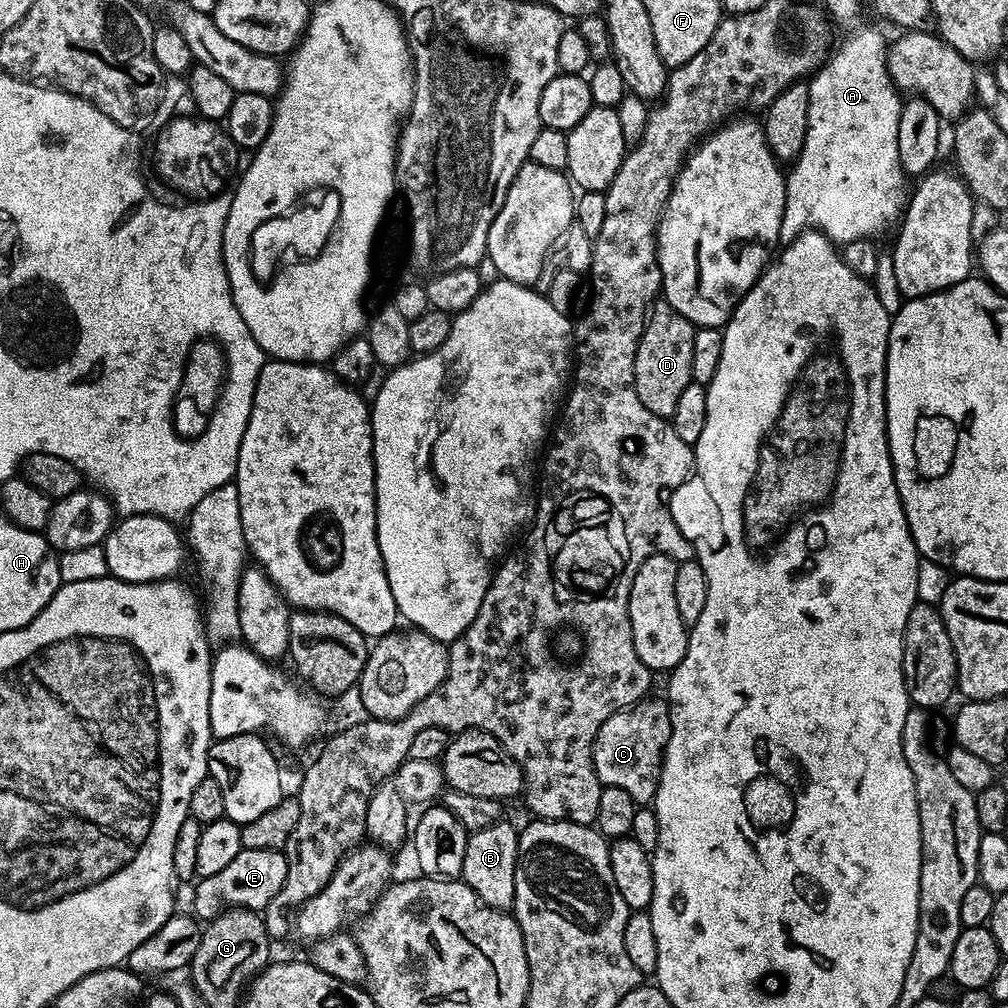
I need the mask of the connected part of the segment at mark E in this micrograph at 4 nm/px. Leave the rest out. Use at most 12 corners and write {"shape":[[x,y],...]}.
{"shape":[[241,848],[199,877],[192,908],[207,922],[230,908],[264,910],[286,882],[283,851]]}

